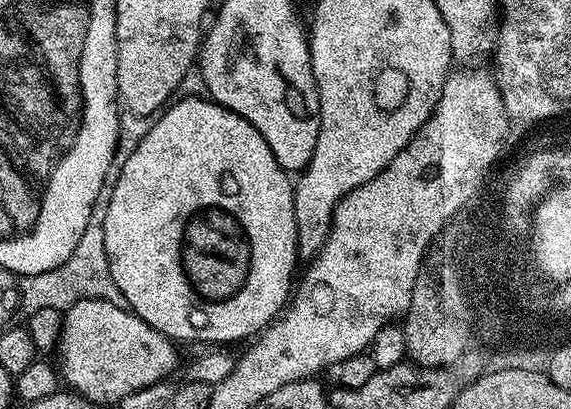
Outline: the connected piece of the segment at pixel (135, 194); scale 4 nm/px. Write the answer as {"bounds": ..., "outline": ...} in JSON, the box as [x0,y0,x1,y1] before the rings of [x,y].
{"bounds":[100,97,300,344],"outline":[[[209,97],[202,98],[182,98],[171,101],[153,119],[154,127],[143,136],[138,142],[138,147],[127,156],[122,162],[122,171],[118,174],[118,179],[114,182],[114,187],[109,187],[106,202],[106,215],[100,218],[100,223],[104,228],[104,248],[107,249],[107,260],[110,265],[111,278],[115,282],[117,288],[123,294],[124,303],[129,309],[133,310],[136,316],[140,316],[140,320],[147,322],[152,328],[156,328],[156,332],[160,332],[165,338],[173,340],[175,343],[182,342],[214,342],[210,344],[230,344],[226,342],[238,342],[241,338],[250,340],[259,332],[266,329],[275,318],[283,313],[284,307],[287,305],[288,299],[292,294],[292,283],[294,278],[294,265],[300,262],[298,256],[298,237],[296,236],[296,216],[294,215],[294,182],[291,175],[276,160],[276,156],[272,152],[272,148],[268,148],[268,140],[264,140],[264,136],[260,136],[260,132],[256,132],[256,128],[244,116],[240,116],[236,112],[232,112],[228,108],[224,108],[219,102],[211,100]]]}

